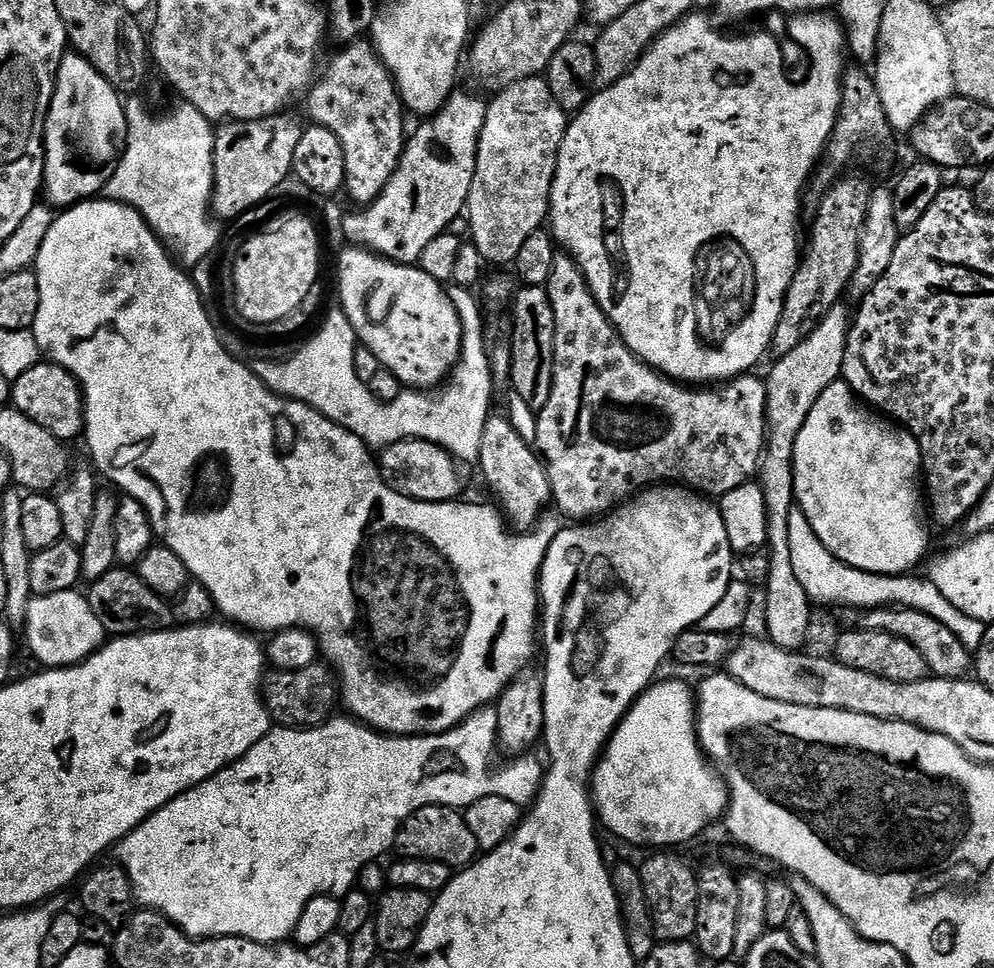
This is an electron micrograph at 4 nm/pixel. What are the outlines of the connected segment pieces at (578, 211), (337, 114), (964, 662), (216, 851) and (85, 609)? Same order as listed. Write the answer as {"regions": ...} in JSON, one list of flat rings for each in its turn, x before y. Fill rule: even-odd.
{"regions":[[[806,12,789,19,792,21,788,24,788,32,792,35,793,42,808,55,808,60,812,63,808,77,801,84,795,84,794,81,788,80,787,74,784,73,784,56,780,53,780,44,774,37,767,36,764,32,756,32,753,36,727,36,726,33,719,32,706,17,696,15,689,14,672,28,666,29,617,84,599,89,588,103,571,117,558,154,547,219,550,224,552,222,550,231,557,245,580,267,598,306,606,313,608,321,616,327,628,349,639,360,643,360,656,371,663,372,668,379,685,386,716,386,721,382,734,380,738,376,751,373,755,369,752,367,764,355,767,357,772,347,774,330,778,326,778,318,782,314,786,290,790,286,797,268,800,267,802,259,800,191,806,188,811,181,823,157,824,150,828,147,828,140,832,136,836,119,840,117,840,86,846,71,846,63,844,64,846,33,843,23,828,12],[603,180,613,180,620,187,621,194,624,195,624,217,620,220,620,244,624,247,625,258,628,259,628,289,625,290,624,296,620,296,620,288,616,285,616,268,612,265,611,258,608,257,608,244,604,241],[722,232,730,232,746,246,750,260,754,264,752,284,758,286,760,292,750,294,750,302,754,302,754,304,748,304,748,308,744,312,746,322,730,336,724,350,720,354,716,354,716,352,702,352,696,342,700,310,698,310,698,306,692,306,692,258,694,258,696,248,702,248,702,244,718,242]],[[353,42,339,49,340,56,336,56,328,64,324,77,308,92,308,112,315,123,321,128,329,128,342,142,342,154,346,162,344,171,344,188,356,206,367,206,375,202,386,190,386,182,400,165,406,143,404,132,404,116,406,109,396,90,396,82,392,73,376,55,375,48,368,42]],[[889,606,870,608,861,611,857,616,860,616,855,624,857,629,866,632,894,634,898,638,910,642,910,646,914,646,914,650,918,650,918,654,922,654,922,658,926,658,926,666,933,677,941,680,959,680,967,677,973,667,973,653,962,644,962,639,942,622,938,622,937,618,924,614,922,610]],[[485,706,479,708,477,712,471,712,468,717,462,721,460,724,455,724,450,730,439,733,435,736,390,736,387,734,381,734,376,731,375,728,370,728,366,724,360,723,359,720,355,718,343,718,344,720,336,720,337,718,329,719,327,722,322,724,317,724,315,728,282,728,279,726,273,727,271,732,267,732,260,741,252,747,252,749,247,752,242,758,238,758,234,763,228,765,227,768,222,769,218,774,214,774,206,782,202,782,198,786,194,786,190,790,183,792,178,798,174,798,166,806,162,806,154,814,150,814,146,817,138,827,136,827,133,832,125,836,119,844,116,845,114,849,115,859,118,861,121,868,124,869,124,873,130,878,132,883,132,895,137,901,140,900,145,909,158,912,160,915,165,916,171,924,175,924,181,932,185,932,188,936,193,938,211,938,214,936,241,936,247,940,253,940,259,944,278,944,287,941,289,937,293,935,296,931,296,923,298,918,302,914,302,910,305,908,309,902,316,896,322,896,325,894,343,894,353,887,352,884,357,883,358,877,363,873,364,869,368,867,369,864,379,861,381,858,379,856,384,856,388,851,393,851,394,845,396,843,396,835,400,833,400,827,404,824,406,818,410,818,413,812,422,810,423,808,428,808,431,804,442,804,446,808,455,808,457,810,463,810,468,808,474,802,478,802,478,798,486,798,487,796,497,796,498,798,510,798,510,802,519,804,521,806,528,806,535,801,537,794,540,793,540,784,544,781,544,774,546,771,545,765,542,763,540,765,540,760,536,754,520,754,509,762,505,768,500,768,497,772,492,772,492,755,498,752,498,741,496,739,496,731,498,730,498,714,496,713,495,707]],[[80,590,33,596,24,611,22,627,28,639,28,648,40,663,37,665,45,669,69,668,72,664,80,664,106,643,102,622,98,622,94,610,90,610,87,595]]]}

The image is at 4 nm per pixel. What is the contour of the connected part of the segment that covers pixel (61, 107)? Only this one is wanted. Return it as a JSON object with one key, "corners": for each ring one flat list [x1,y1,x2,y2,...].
{"corners":[[65,55,56,69,56,89,44,127,44,181,42,190,47,203,54,208,70,206,78,200,101,193,109,178,108,169,115,163,118,149,123,147,128,134,127,109,121,93,112,87,85,56]]}

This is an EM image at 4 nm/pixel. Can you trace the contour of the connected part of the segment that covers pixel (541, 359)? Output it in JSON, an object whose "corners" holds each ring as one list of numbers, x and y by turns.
{"corners":[[524,286,512,296,512,374,511,391,516,392,537,414,550,402,554,382,554,306,550,306,547,287]]}

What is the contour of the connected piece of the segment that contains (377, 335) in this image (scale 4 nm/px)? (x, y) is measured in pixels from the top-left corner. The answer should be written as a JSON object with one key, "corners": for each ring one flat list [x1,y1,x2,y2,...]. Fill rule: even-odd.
{"corners":[[348,246,336,268,340,271,339,307,352,323,357,341,377,355,380,367,388,368,404,386,412,390,431,390,443,384,460,360,460,347,464,341,462,322,445,285,430,278,430,274,423,272,419,266,397,264,359,246]]}

